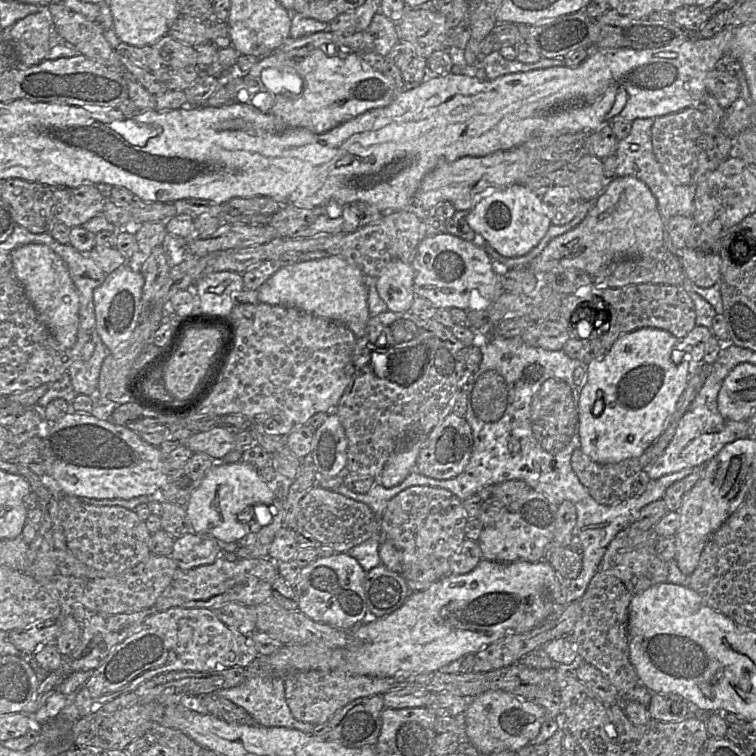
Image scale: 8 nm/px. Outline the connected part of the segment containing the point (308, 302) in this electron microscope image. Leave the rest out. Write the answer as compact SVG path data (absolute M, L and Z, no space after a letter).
M329 255L318 260L297 262L281 267L267 279L257 290L258 301L268 305L294 307L319 318L342 323L358 339L365 335L365 329L370 318L367 304L368 291L364 277L359 268L338 256Z

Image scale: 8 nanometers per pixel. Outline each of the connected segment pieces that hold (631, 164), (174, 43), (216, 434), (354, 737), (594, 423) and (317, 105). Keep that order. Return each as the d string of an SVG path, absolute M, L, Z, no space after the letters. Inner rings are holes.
M636 118L631 122L630 133L618 140L616 148L616 170L614 177L633 176L644 182L657 201L659 213L663 219L664 247L676 252L666 234L666 223L675 215L692 216L694 213L695 185L674 183L666 175L658 163L652 147L651 127L655 118Z
M169 35L143 47L121 42L114 51L124 67L154 96L168 90L186 91L202 72L197 63L195 48Z
M216 426L206 432L193 433L187 447L193 453L204 453L215 460L221 460L236 450L235 435L221 426Z
M382 696L363 697L350 702L327 721L328 740L349 748L374 747L381 731L384 708Z
M644 327L620 336L601 357L592 360L585 373L585 384L579 391L578 415L580 450L597 463L619 463L640 457L663 432L663 426L687 387L691 356L685 352L680 364L674 364L671 353L679 339L670 332Z
M315 49L309 55L296 60L296 73L302 79L303 89L299 95L289 92L275 94L277 98L269 112L277 119L282 128L303 127L313 133L327 132L367 111L390 104L397 90L392 81L381 71L369 67L361 58L361 53L339 49Z

